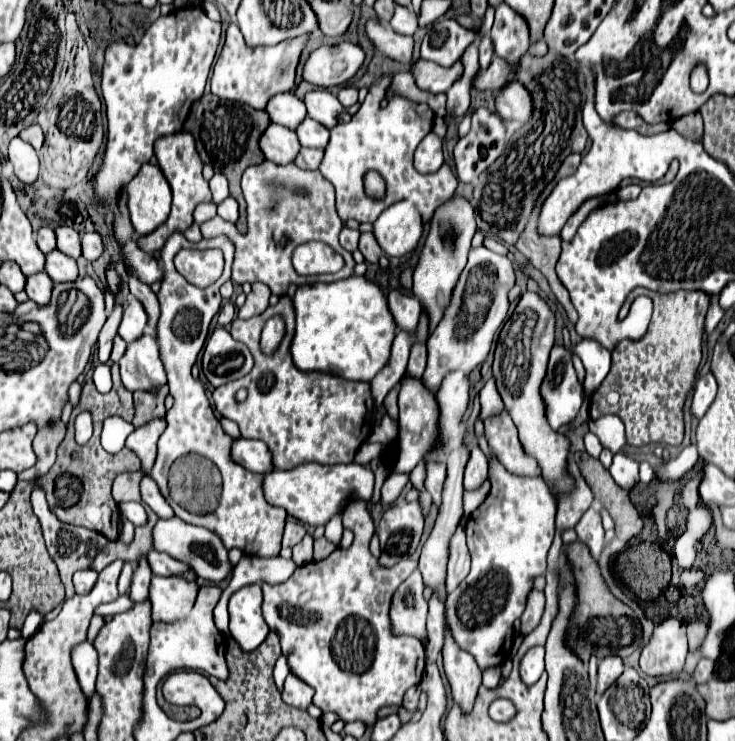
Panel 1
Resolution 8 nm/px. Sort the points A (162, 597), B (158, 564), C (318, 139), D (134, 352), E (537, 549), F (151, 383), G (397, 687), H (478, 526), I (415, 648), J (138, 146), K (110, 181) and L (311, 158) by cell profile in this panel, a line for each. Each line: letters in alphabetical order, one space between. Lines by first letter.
A
B
C
D F
E H
G I
J K
L

